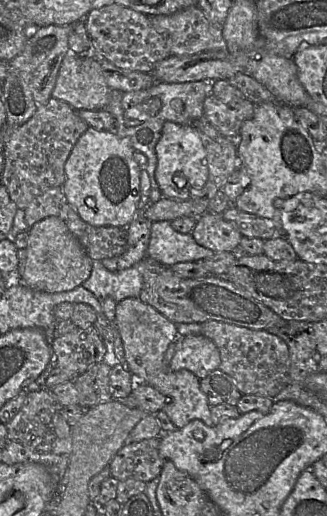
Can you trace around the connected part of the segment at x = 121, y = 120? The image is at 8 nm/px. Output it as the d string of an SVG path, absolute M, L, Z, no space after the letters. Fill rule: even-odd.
M155 80L151 87L139 91L112 90L110 102L106 106L116 120L115 133L127 139L133 148L147 157L145 170L147 171L151 189L150 203L159 201L162 197L161 190L156 181L155 170L157 156L155 146L160 139L162 127L165 122L173 122L178 125L193 126L203 119L203 103L206 97L212 96L212 82L187 82L187 83L163 83Z

